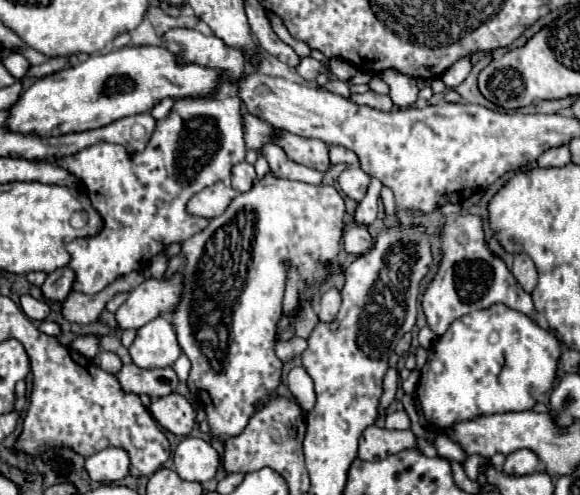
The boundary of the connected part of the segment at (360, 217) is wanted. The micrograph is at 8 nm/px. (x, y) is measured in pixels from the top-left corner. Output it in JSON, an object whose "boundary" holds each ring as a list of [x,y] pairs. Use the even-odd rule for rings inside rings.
{"boundary":[[[373,177],[367,195],[365,195],[363,201],[357,205],[357,211],[355,211],[355,221],[357,221],[359,225],[369,225],[369,223],[375,221],[375,217],[377,217],[377,199],[379,199],[381,187],[383,187],[381,181],[377,181],[377,179]]]}

